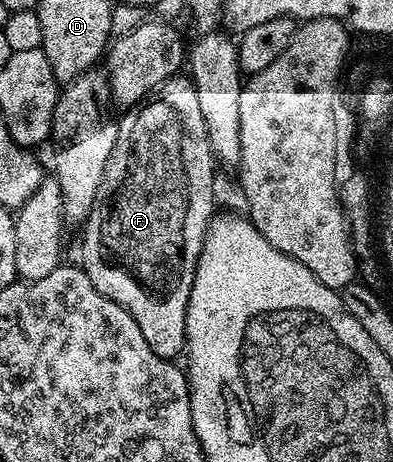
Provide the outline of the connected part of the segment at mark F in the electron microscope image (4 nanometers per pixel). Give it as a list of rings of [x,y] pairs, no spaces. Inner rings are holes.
[[[178,74],[172,76],[170,80],[165,80],[140,104],[128,109],[124,115],[125,117],[120,117],[117,126],[117,141],[111,150],[111,158],[107,158],[107,166],[103,170],[103,182],[99,182],[99,190],[95,194],[93,208],[83,225],[85,237],[81,240],[79,264],[85,269],[87,278],[91,278],[91,286],[95,286],[95,290],[99,290],[99,294],[111,298],[116,304],[123,306],[123,310],[127,310],[127,314],[131,314],[131,318],[135,318],[140,332],[143,333],[143,338],[147,338],[147,346],[151,346],[151,350],[155,350],[155,354],[159,354],[159,358],[173,362],[178,359],[177,355],[182,355],[185,352],[187,302],[191,298],[191,286],[195,282],[195,270],[205,245],[205,235],[209,233],[209,222],[215,215],[215,203],[212,196],[215,157],[207,134],[207,126],[203,122],[203,110],[199,110],[199,94],[188,75]]]

